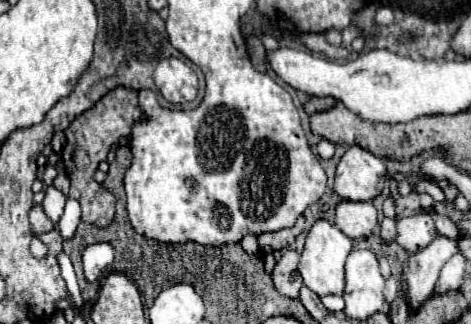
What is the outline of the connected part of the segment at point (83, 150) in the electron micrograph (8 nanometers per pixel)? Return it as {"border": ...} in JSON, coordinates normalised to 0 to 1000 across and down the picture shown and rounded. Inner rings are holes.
{"border":[[[253,265],[236,284],[227,284],[193,340],[163,358],[146,383],[146,395],[138,401],[142,444],[130,469],[130,481],[134,481],[138,519],[142,519],[142,543],[151,556],[146,605],[168,617],[168,630],[176,642],[176,660],[172,660],[176,685],[189,685],[189,691],[202,691],[214,704],[223,704],[240,685],[240,673],[244,673],[244,605],[236,593],[227,593],[214,568],[206,568],[197,556],[197,537],[202,537],[210,500],[227,488],[231,463],[244,444],[253,444],[253,432],[261,420],[274,420],[278,389],[293,377],[295,364],[304,364],[304,352],[291,333],[291,284],[278,272]]]}

